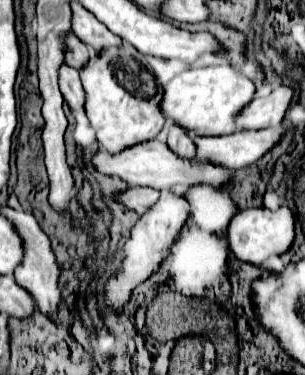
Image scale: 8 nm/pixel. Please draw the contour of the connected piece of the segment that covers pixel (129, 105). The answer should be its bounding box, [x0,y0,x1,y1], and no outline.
[81,46,165,152]

